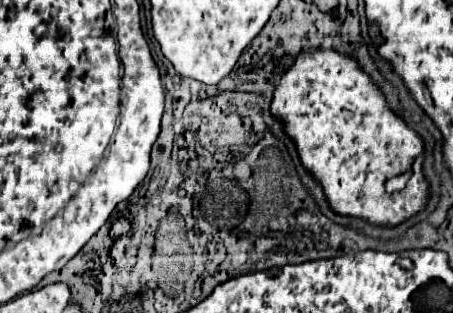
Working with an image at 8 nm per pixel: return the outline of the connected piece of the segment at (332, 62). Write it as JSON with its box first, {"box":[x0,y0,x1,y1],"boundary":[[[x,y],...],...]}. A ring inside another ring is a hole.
{"box":[270,47,430,227],"boundary":[[[320,47],[300,53],[292,67],[288,67],[282,75],[270,103],[270,113],[282,123],[284,133],[296,145],[304,169],[322,185],[324,197],[336,215],[358,217],[370,225],[396,227],[426,209],[430,183],[422,171],[424,143],[420,135],[388,107],[384,93],[374,83],[374,79],[362,71],[358,59],[342,55],[336,49]],[[406,171],[412,171],[406,189],[387,194],[386,181]]]}

